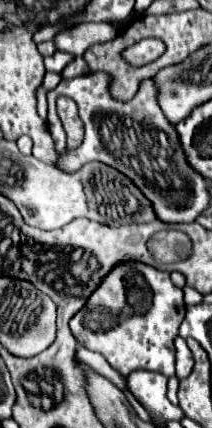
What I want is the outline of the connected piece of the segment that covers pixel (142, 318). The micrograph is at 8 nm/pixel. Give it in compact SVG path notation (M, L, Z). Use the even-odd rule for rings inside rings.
M122 262L110 270L110 276L76 312L70 330L84 348L102 354L124 376L134 370L174 376L174 338L184 316L184 292L172 284L168 272L142 262Z

